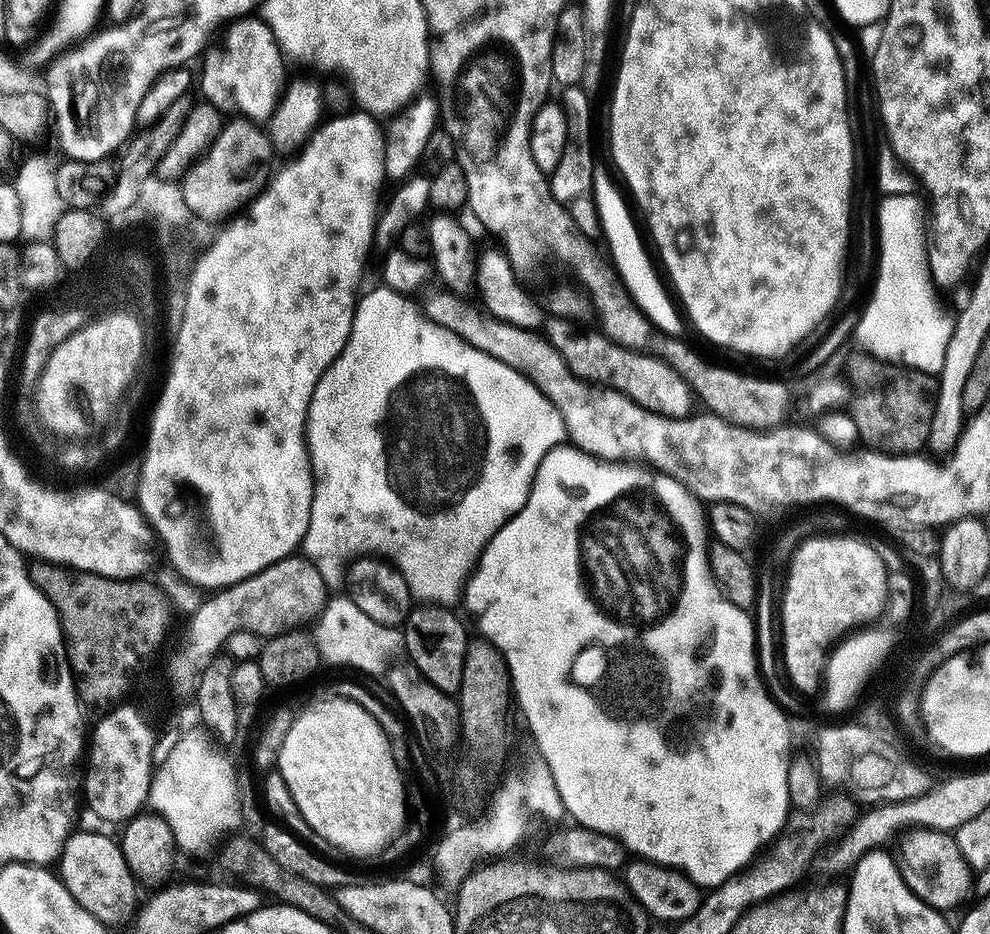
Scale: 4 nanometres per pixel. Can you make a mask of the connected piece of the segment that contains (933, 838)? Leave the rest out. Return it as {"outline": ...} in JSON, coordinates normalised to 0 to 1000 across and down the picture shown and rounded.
{"outline":[[[921,884],[908,899],[909,905],[903,909],[904,924],[915,949],[931,966],[941,972],[957,974],[968,971],[978,958],[983,958],[984,931],[972,916],[972,910],[968,910],[965,894],[943,887]]]}

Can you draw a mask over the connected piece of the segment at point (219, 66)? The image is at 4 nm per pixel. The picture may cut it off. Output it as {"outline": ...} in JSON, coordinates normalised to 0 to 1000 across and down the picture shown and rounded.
{"outline":[[[239,19],[233,22],[225,34],[222,51],[214,49],[209,52],[205,61],[206,74],[203,75],[202,81],[200,77],[200,92],[202,90],[206,96],[205,106],[221,116],[223,121],[241,122],[254,131],[269,131],[277,122],[289,93],[289,61],[266,20]]]}

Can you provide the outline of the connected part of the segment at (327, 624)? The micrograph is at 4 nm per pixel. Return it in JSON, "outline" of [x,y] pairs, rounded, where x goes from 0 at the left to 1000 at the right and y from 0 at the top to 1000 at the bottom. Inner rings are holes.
{"outline":[[[343,638],[332,641],[327,654],[318,665],[317,691],[322,706],[328,711],[340,711],[343,715],[361,715],[376,724],[387,725],[401,710],[400,701],[405,701],[408,683],[403,671],[395,672],[387,663],[374,662],[371,650],[359,647]]]}

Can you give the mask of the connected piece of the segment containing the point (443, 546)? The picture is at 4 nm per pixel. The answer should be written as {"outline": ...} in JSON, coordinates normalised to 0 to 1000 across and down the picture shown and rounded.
{"outline":[[[391,306],[383,307],[374,309],[369,317],[367,314],[361,320],[352,365],[335,390],[327,396],[313,426],[307,452],[307,470],[317,517],[327,518],[327,527],[315,527],[315,540],[321,540],[321,546],[313,546],[305,591],[329,618],[332,626],[346,623],[347,607],[359,595],[387,597],[396,605],[403,620],[410,623],[413,635],[419,641],[420,638],[424,641],[421,643],[457,649],[461,641],[466,641],[473,618],[482,607],[485,594],[497,579],[501,569],[519,550],[523,550],[527,542],[531,542],[531,533],[537,524],[537,513],[547,490],[556,481],[571,474],[570,453],[556,426],[552,426],[552,422],[547,422],[547,418],[543,418],[539,409],[523,400],[523,396],[511,392],[511,388],[503,388],[503,383],[495,383],[495,379],[475,370],[475,366],[471,366],[463,358],[439,347],[428,337],[425,327],[419,325],[416,322],[419,320],[413,319],[409,314],[399,313]]]}

